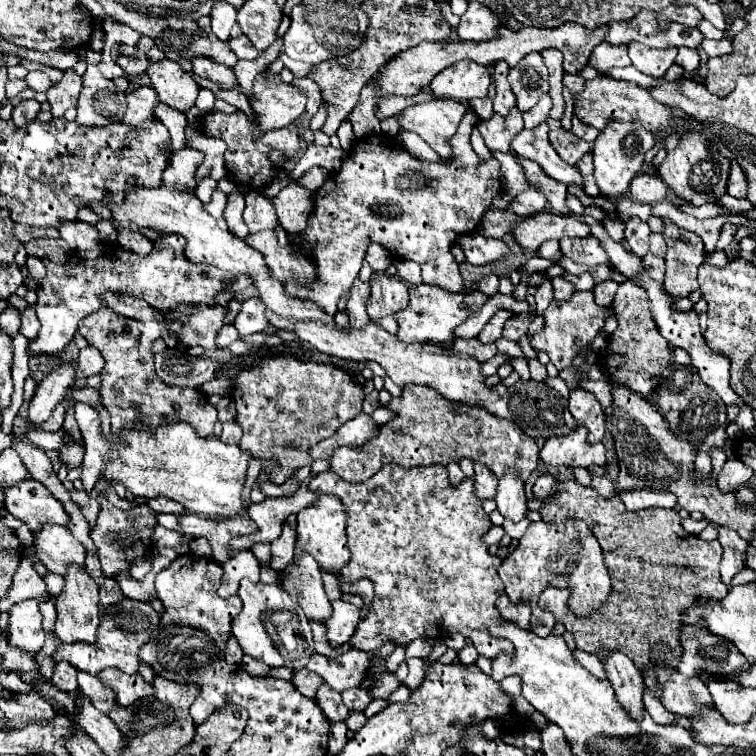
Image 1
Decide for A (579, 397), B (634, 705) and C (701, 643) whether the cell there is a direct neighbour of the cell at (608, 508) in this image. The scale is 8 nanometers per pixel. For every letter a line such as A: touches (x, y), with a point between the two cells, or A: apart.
A: apart
B: touches (632, 661)
C: touches (682, 647)

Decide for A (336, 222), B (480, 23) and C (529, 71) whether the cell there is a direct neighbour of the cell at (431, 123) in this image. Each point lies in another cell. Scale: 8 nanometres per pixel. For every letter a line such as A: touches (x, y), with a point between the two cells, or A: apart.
A: touches (455, 134)
B: apart
C: apart

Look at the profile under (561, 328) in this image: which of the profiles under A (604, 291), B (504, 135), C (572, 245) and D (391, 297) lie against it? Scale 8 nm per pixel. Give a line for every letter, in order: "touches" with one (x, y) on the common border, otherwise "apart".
A: touches (598, 302)
B: apart
C: apart
D: apart

